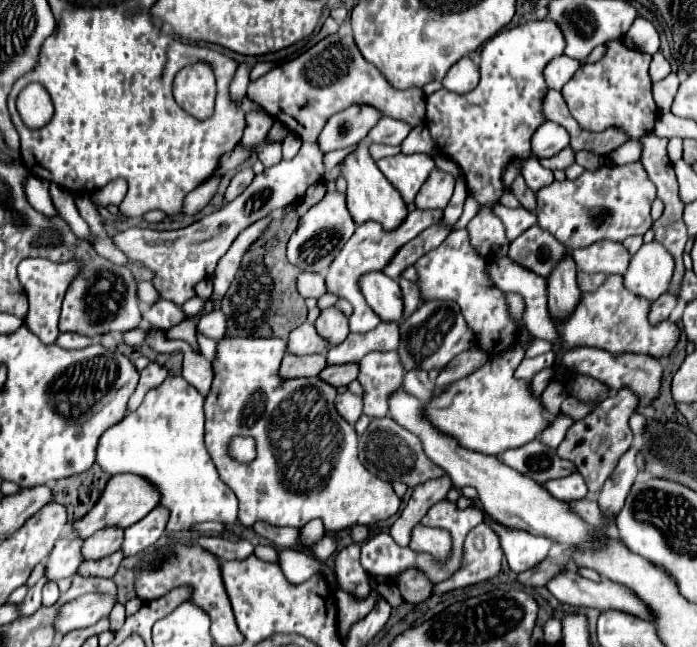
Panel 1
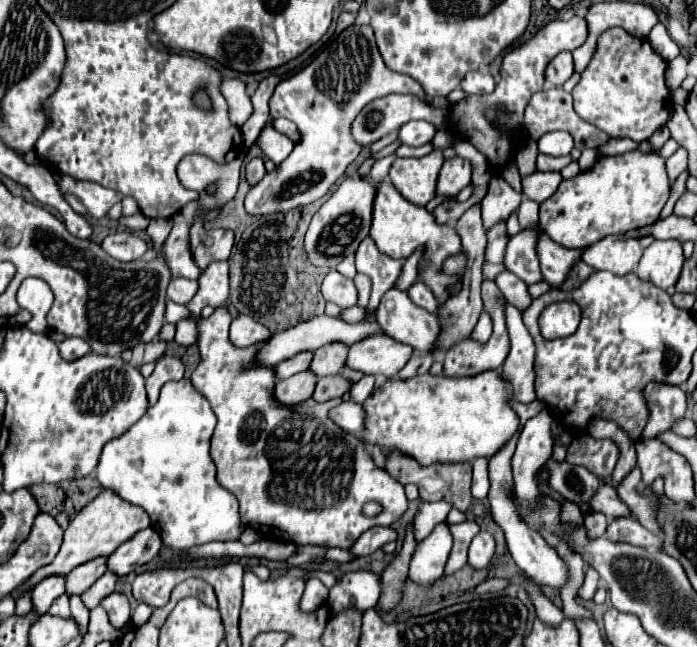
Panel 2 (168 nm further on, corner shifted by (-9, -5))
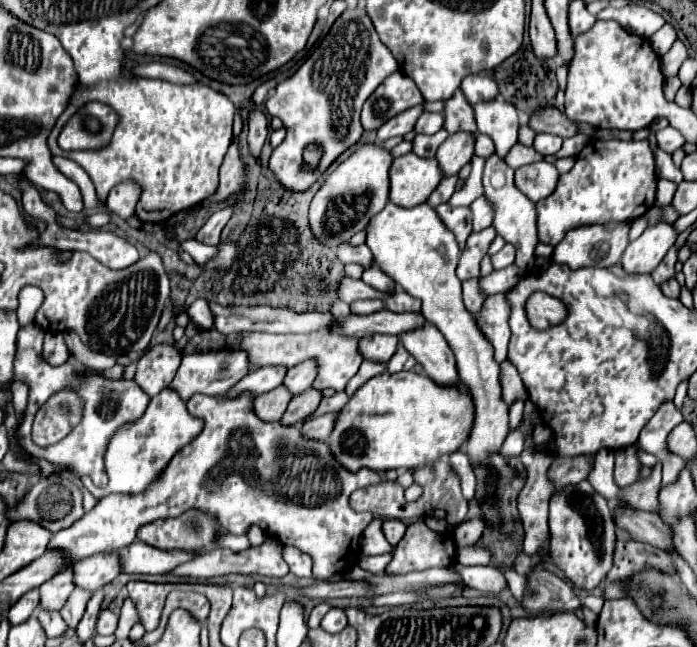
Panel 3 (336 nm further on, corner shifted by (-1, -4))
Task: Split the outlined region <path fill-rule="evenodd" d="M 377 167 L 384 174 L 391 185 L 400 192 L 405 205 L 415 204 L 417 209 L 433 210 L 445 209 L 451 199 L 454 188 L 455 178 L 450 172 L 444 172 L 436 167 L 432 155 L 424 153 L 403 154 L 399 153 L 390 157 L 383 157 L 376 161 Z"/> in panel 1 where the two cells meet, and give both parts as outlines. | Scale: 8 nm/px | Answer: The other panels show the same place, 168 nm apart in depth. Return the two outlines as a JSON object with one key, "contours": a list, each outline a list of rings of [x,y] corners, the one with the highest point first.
{"contours":[[[[399,153],[376,161],[377,167],[391,185],[400,192],[405,205],[413,204],[421,185],[436,167],[432,155]]],[[[433,168],[431,175],[421,185],[416,195],[414,200],[416,208],[425,211],[445,209],[453,195],[455,183],[455,178],[450,172]]]]}

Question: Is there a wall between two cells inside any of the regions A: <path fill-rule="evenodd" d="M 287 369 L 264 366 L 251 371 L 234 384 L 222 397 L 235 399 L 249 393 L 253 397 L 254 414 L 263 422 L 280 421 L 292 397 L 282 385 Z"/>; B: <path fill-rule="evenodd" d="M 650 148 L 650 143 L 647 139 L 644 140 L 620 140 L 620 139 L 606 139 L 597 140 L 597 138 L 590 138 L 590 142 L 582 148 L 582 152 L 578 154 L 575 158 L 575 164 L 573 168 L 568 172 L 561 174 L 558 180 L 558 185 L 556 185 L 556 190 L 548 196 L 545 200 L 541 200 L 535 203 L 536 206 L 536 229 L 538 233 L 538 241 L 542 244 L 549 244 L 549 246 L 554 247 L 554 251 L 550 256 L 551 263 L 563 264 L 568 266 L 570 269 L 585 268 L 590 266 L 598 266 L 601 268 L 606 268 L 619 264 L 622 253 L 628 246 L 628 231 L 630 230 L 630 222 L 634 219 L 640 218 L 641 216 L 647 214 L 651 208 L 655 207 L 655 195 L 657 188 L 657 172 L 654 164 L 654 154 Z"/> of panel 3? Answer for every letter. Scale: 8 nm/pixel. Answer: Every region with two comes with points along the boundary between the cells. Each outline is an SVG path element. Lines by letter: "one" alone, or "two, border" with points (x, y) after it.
A: two, border (281, 385), (267, 392), (253, 397)
B: two, border (629, 223), (627, 221), (608, 221), (577, 225), (554, 247)

